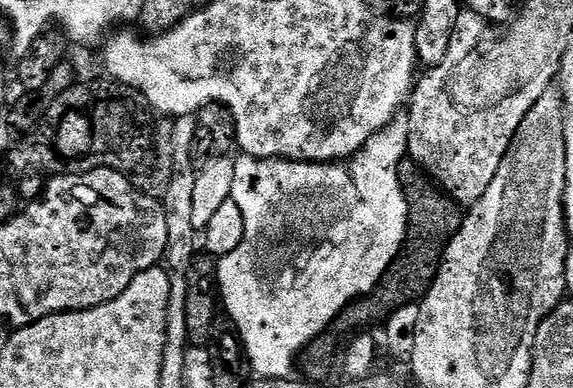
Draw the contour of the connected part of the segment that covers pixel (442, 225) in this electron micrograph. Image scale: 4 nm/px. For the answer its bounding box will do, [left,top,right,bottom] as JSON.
[337,158,461,336]

